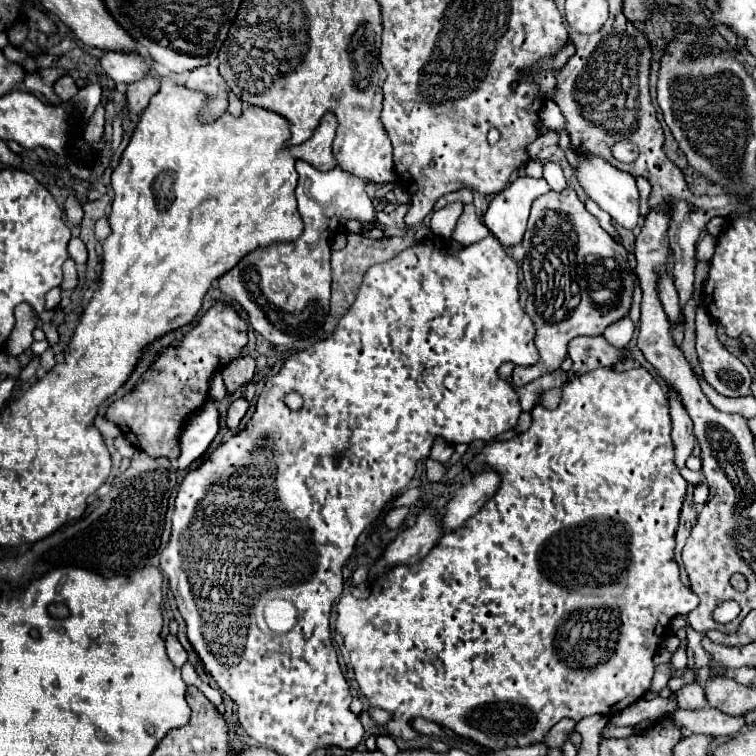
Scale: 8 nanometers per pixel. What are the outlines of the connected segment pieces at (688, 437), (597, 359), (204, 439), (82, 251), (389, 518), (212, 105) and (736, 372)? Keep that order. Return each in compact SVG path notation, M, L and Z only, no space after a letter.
M669 388L669 414L671 414L671 422L673 422L673 432L671 438L675 442L675 464L677 468L685 466L685 460L693 454L693 446L695 446L695 436L693 436L693 422L689 418L689 414L685 412L677 392L673 392Z
M579 336L579 338L573 338L569 342L569 358L573 360L573 368L569 372L571 378L575 376L581 376L585 372L591 372L595 368L611 368L615 364L619 364L623 360L623 352L611 344L607 344L607 340L603 340L603 336Z
M209 400L195 418L189 420L181 434L181 454L175 462L177 470L185 470L193 460L203 456L219 432L219 410L213 400Z
M73 238L69 242L69 256L75 260L75 264L85 264L87 262L87 248L81 238Z
M407 506L395 508L395 510L387 512L387 516L385 516L385 524L387 524L391 530L399 530L399 526L403 524L403 520L405 520L407 514L409 514L409 508L407 508Z
M215 64L195 68L189 74L185 86L205 94L205 106L199 112L199 122L205 122L205 124L215 122L219 116L223 116L227 112L227 106L229 106L227 92L229 90Z
M697 306L697 318L695 318L695 328L697 328L697 354L699 354L699 364L703 368L703 376L705 380L723 396L729 398L737 398L737 396L747 396L751 394L749 386L751 386L751 374L747 370L747 366L733 356L729 350L723 348L723 344L717 340L715 334L715 320L709 316L709 312L705 310L705 306Z

